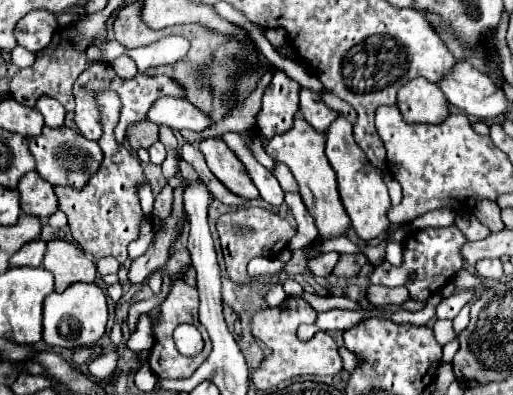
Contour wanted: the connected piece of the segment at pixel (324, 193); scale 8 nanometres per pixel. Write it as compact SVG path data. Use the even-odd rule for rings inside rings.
M298 114L294 120L294 126L288 132L278 134L270 140L270 144L266 146L266 154L272 156L276 162L282 162L290 168L290 172L294 174L294 178L300 184L300 196L302 196L308 212L312 214L320 236L334 238L334 236L346 234L346 230L350 226L350 218L346 216L344 204L340 202L338 188L336 188L336 176L334 176L334 170L330 168L326 154L324 154L324 142L326 142L326 136L322 132L314 130Z

